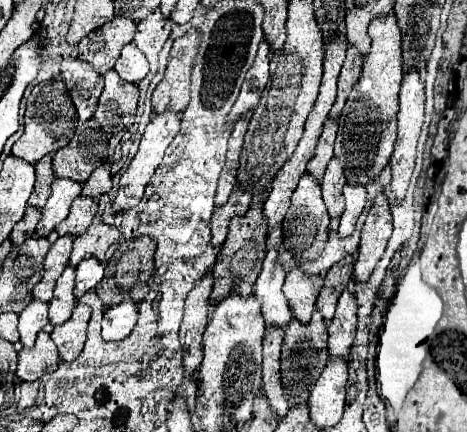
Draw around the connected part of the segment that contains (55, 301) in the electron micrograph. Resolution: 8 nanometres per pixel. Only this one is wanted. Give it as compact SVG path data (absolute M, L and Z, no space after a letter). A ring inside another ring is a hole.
M68 266L64 274L58 278L54 288L54 298L50 300L50 324L62 324L72 314L72 308L76 306L76 296L72 294L74 276L76 276L74 268Z

